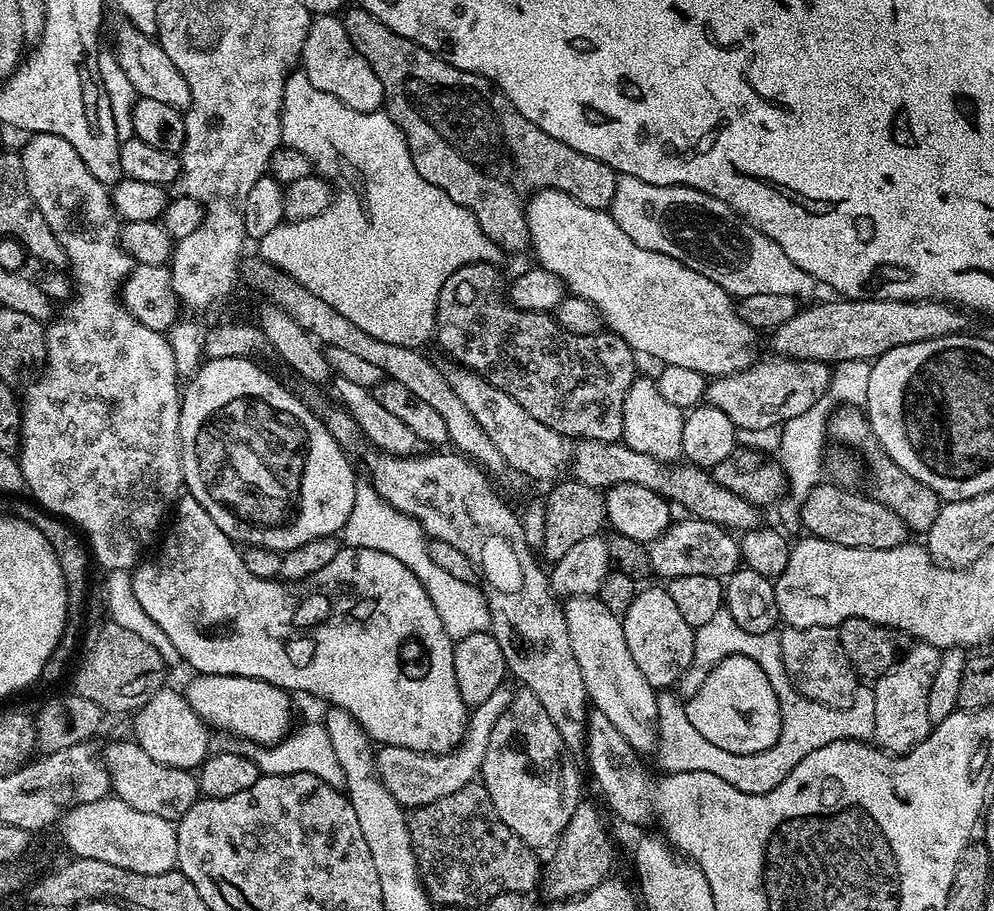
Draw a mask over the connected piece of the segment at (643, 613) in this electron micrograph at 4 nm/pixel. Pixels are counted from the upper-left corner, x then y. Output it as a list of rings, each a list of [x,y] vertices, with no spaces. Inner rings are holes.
[[[667,587],[643,588],[637,591],[629,608],[622,615],[626,646],[630,646],[630,654],[638,670],[646,674],[646,682],[657,690],[668,690],[671,684],[684,680],[684,671],[694,658],[694,629],[682,613],[674,598],[670,598]]]

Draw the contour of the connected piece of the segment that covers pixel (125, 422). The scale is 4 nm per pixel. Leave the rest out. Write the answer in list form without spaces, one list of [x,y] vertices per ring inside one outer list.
[[[37,132],[31,137],[32,140],[25,148],[22,148],[20,152],[20,165],[24,171],[24,177],[26,178],[26,186],[30,190],[30,198],[34,198],[34,202],[38,206],[38,210],[42,214],[42,218],[46,218],[46,226],[50,226],[50,230],[54,234],[54,238],[58,238],[58,242],[62,246],[62,250],[66,250],[66,258],[68,259],[68,268],[72,276],[77,280],[76,284],[76,297],[65,306],[64,309],[59,309],[58,315],[47,325],[46,335],[48,337],[48,353],[44,359],[44,367],[42,374],[35,377],[34,382],[27,385],[26,391],[28,393],[22,396],[22,426],[20,427],[20,447],[18,449],[18,459],[20,461],[20,469],[24,475],[25,489],[30,493],[37,505],[43,508],[44,511],[52,513],[53,516],[59,516],[62,520],[67,520],[69,524],[75,526],[86,537],[86,543],[90,549],[91,555],[101,564],[105,570],[132,570],[141,563],[144,551],[148,548],[148,543],[156,536],[156,531],[160,528],[160,523],[164,519],[169,519],[170,513],[173,511],[174,505],[179,501],[182,493],[185,491],[184,486],[184,471],[182,470],[182,454],[180,453],[180,402],[182,399],[182,377],[176,372],[174,366],[174,350],[170,346],[167,335],[162,332],[155,332],[150,330],[150,326],[144,326],[142,322],[130,314],[124,309],[124,302],[122,299],[122,285],[124,280],[132,273],[134,267],[134,261],[132,256],[125,248],[120,247],[120,232],[122,229],[122,221],[116,214],[116,208],[112,205],[112,197],[110,195],[109,185],[98,182],[98,178],[94,178],[94,174],[90,174],[90,170],[86,168],[86,162],[82,162],[82,158],[78,156],[78,150],[74,150],[74,146],[70,146],[70,142],[66,142],[66,138],[58,138],[58,134],[46,134],[45,132]]]

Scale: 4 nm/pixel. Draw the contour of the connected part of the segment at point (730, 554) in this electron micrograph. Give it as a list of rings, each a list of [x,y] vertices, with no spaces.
[[[695,518],[677,519],[659,538],[647,545],[649,566],[665,581],[682,578],[686,574],[706,574],[727,578],[741,567],[740,542],[729,529],[719,528],[714,522]]]

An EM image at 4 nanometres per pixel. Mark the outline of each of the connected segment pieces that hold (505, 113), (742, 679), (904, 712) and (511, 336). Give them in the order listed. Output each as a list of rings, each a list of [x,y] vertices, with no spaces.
[[[359,6],[350,8],[342,16],[346,26],[346,34],[350,38],[350,42],[354,42],[354,50],[358,50],[358,54],[362,54],[362,58],[366,58],[366,62],[370,62],[374,74],[378,74],[378,82],[382,82],[382,90],[384,91],[384,108],[388,117],[399,126],[406,138],[408,149],[410,150],[410,158],[414,158],[414,170],[418,170],[418,174],[422,174],[422,178],[426,178],[426,182],[438,186],[450,198],[454,198],[454,202],[458,202],[458,206],[470,210],[474,214],[474,218],[478,218],[478,224],[482,226],[482,230],[486,235],[505,253],[520,252],[523,248],[525,251],[529,247],[526,205],[528,197],[539,189],[553,188],[559,192],[565,192],[570,194],[570,198],[582,202],[582,206],[603,208],[605,210],[611,209],[618,174],[613,168],[606,166],[606,162],[598,162],[598,158],[590,158],[586,154],[578,154],[578,150],[570,150],[570,146],[566,146],[566,142],[558,142],[558,138],[550,138],[550,134],[538,130],[538,126],[534,126],[534,122],[530,122],[530,118],[526,118],[518,111],[510,102],[510,98],[502,95],[500,89],[485,76],[479,76],[477,72],[467,72],[466,70],[458,70],[454,66],[450,66],[445,62],[443,56],[434,55],[430,50],[415,44],[410,38],[402,38],[398,34],[394,34],[394,30],[390,30],[390,26],[378,22],[378,18],[374,18],[374,14],[370,14],[366,9]]]
[[[728,655],[712,668],[697,688],[692,698],[685,701],[684,708],[689,721],[694,725],[694,730],[706,741],[726,750],[727,753],[745,756],[769,749],[778,740],[778,734],[781,733],[781,708],[778,706],[777,695],[774,694],[765,671],[752,658],[747,658],[746,655]]]
[[[923,642],[911,645],[913,648],[908,653],[901,655],[890,670],[875,677],[872,693],[874,694],[874,734],[872,740],[875,747],[889,754],[903,754],[910,751],[916,744],[921,744],[932,731],[934,725],[930,714],[926,714],[926,705],[930,699],[930,682],[938,674],[941,649]]]
[[[464,264],[446,278],[446,286],[442,286],[438,294],[435,343],[440,343],[441,350],[452,362],[477,372],[483,380],[510,394],[518,406],[534,414],[534,418],[550,426],[550,430],[576,442],[619,441],[624,434],[622,406],[626,402],[626,390],[630,390],[638,375],[637,353],[615,332],[601,330],[597,336],[570,334],[562,330],[549,313],[513,308],[498,269],[496,264]]]

